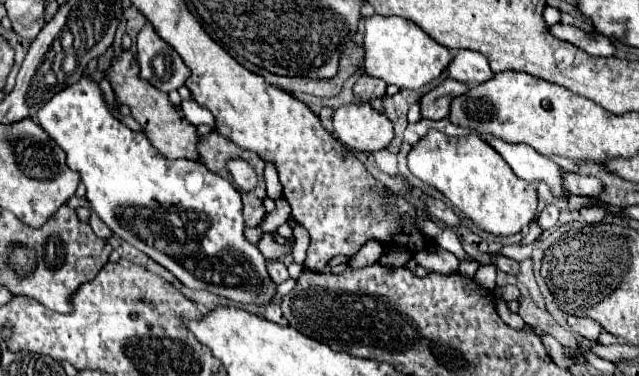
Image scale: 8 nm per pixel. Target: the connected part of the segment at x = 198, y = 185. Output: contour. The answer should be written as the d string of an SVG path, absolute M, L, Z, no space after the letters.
M82 77L78 83L66 87L66 91L54 95L54 99L38 111L36 121L50 139L62 147L68 167L80 173L92 211L112 229L114 235L166 267L190 289L206 289L236 303L256 305L262 305L276 295L276 287L266 271L266 259L258 247L250 245L242 235L242 201L236 187L228 179L206 169L200 161L166 159L160 155L144 133L132 131L108 111L98 83Z

